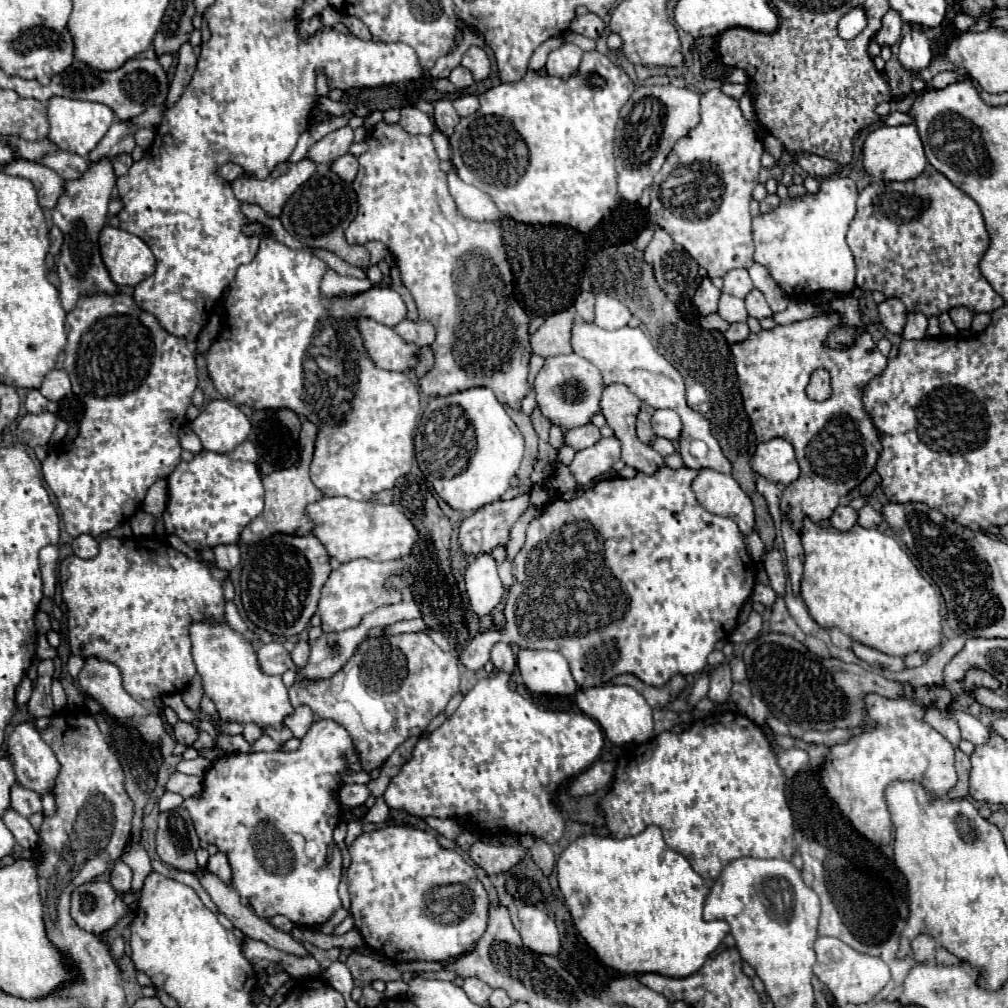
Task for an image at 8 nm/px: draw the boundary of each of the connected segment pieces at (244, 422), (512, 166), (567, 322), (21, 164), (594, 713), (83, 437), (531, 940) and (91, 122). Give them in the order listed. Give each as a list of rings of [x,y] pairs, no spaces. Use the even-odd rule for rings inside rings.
[[[210,400],[196,420],[190,422],[190,428],[202,440],[204,450],[228,454],[238,444],[242,444],[252,426],[248,416],[230,400]]]
[[[584,52],[578,70],[568,80],[540,76],[528,70],[526,76],[512,84],[498,84],[480,94],[476,116],[466,116],[450,136],[452,164],[460,180],[478,186],[498,206],[498,210],[524,224],[562,224],[578,232],[590,232],[600,220],[618,206],[616,170],[614,170],[614,132],[620,108],[634,92],[632,80],[608,56],[600,52]],[[598,74],[604,84],[590,84],[590,76]]]
[[[570,310],[552,314],[546,318],[546,322],[530,336],[532,352],[548,358],[548,356],[558,356],[558,354],[570,354],[570,330],[574,324],[576,316]]]
[[[22,158],[14,160],[10,166],[6,166],[4,172],[10,174],[10,176],[26,178],[34,186],[38,186],[38,190],[40,190],[40,206],[42,208],[54,208],[58,198],[62,196],[62,190],[64,190],[64,184],[66,184],[64,178],[60,178],[48,166],[28,162],[28,160],[22,160]]]
[[[598,686],[598,688],[580,688],[576,692],[578,708],[594,718],[612,744],[628,742],[648,742],[652,738],[652,708],[640,692],[630,686]]]
[[[124,292],[80,298],[66,318],[66,330],[68,344],[64,348],[64,370],[70,374],[72,392],[84,402],[86,410],[78,438],[68,450],[50,452],[42,462],[42,474],[56,496],[66,532],[72,538],[80,534],[96,538],[130,518],[140,504],[128,502],[142,502],[146,490],[178,466],[182,454],[178,430],[186,424],[186,408],[196,390],[198,350],[196,342],[168,334],[152,314],[138,308],[134,298]]]
[[[522,906],[518,912],[522,942],[538,954],[558,954],[560,934],[554,918],[536,906]]]
[[[56,96],[56,98],[48,100],[48,122],[50,122],[48,138],[60,150],[70,150],[70,152],[76,152],[80,156],[88,156],[88,152],[96,148],[96,144],[104,138],[110,124],[114,122],[114,112],[106,104],[70,100],[70,98]]]

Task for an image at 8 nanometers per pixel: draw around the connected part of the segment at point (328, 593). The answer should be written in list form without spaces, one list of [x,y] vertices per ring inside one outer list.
[[[358,558],[358,560],[350,560],[346,564],[342,564],[338,570],[330,572],[330,578],[326,580],[324,588],[322,588],[322,598],[318,602],[318,614],[322,618],[322,630],[324,632],[340,632],[340,630],[348,630],[360,624],[360,620],[380,608],[380,606],[388,606],[388,604],[398,604],[402,602],[402,594],[400,592],[390,592],[384,588],[386,578],[390,574],[400,574],[404,568],[402,560],[392,560],[392,562],[372,562],[366,558]]]

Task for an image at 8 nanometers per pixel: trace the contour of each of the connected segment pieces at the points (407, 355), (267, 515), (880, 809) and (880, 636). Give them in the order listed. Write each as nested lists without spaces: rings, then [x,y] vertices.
[[[360,316],[356,320],[356,326],[362,334],[362,342],[366,346],[368,356],[378,368],[404,372],[416,366],[418,346],[404,342],[392,328],[378,324],[366,316]]]
[[[304,420],[302,422],[302,432],[300,432],[300,444],[302,444],[302,458],[300,458],[300,464],[296,468],[288,468],[284,470],[284,474],[276,474],[276,476],[282,476],[282,486],[274,486],[274,474],[268,474],[268,476],[262,476],[262,482],[264,482],[264,490],[266,490],[266,496],[264,496],[264,526],[262,526],[262,532],[260,534],[254,534],[248,526],[242,530],[240,534],[240,544],[254,544],[258,542],[262,536],[270,536],[270,534],[276,534],[276,532],[290,532],[290,534],[298,534],[298,536],[304,536],[304,534],[312,534],[312,520],[306,516],[306,506],[308,504],[314,504],[318,502],[324,494],[312,484],[310,480],[310,462],[312,462],[312,452],[314,452],[314,442],[316,442],[316,434],[318,434],[318,428]]]
[[[902,684],[902,688],[904,694],[898,698],[866,694],[866,716],[876,728],[832,746],[822,770],[828,796],[838,804],[852,826],[876,846],[884,846],[892,838],[892,820],[884,800],[884,788],[890,782],[918,782],[930,790],[932,798],[944,798],[958,780],[954,772],[954,746],[922,720],[926,706],[914,702],[914,688],[910,684]]]
[[[804,518],[800,536],[806,554],[800,596],[806,602],[810,616],[822,628],[838,626],[852,640],[900,658],[912,652],[932,652],[940,644],[942,616],[938,594],[934,592],[934,586],[924,580],[907,552],[894,540],[894,532],[886,522],[876,528],[862,528],[856,524],[852,530],[840,532],[832,526],[814,524],[810,518]]]

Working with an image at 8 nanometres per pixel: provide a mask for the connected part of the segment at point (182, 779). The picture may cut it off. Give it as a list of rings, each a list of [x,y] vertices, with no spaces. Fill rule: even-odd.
[[[174,772],[166,784],[166,790],[170,792],[176,792],[184,798],[188,796],[194,796],[202,790],[202,778],[198,776],[188,776],[188,774],[180,774],[180,772]]]

